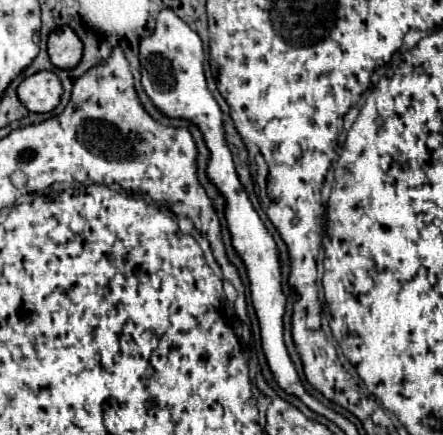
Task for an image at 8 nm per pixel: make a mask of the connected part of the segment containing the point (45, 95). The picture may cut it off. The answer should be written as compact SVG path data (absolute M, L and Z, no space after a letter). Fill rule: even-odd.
M38 71L20 83L16 93L28 111L48 113L60 103L62 85L52 71Z

